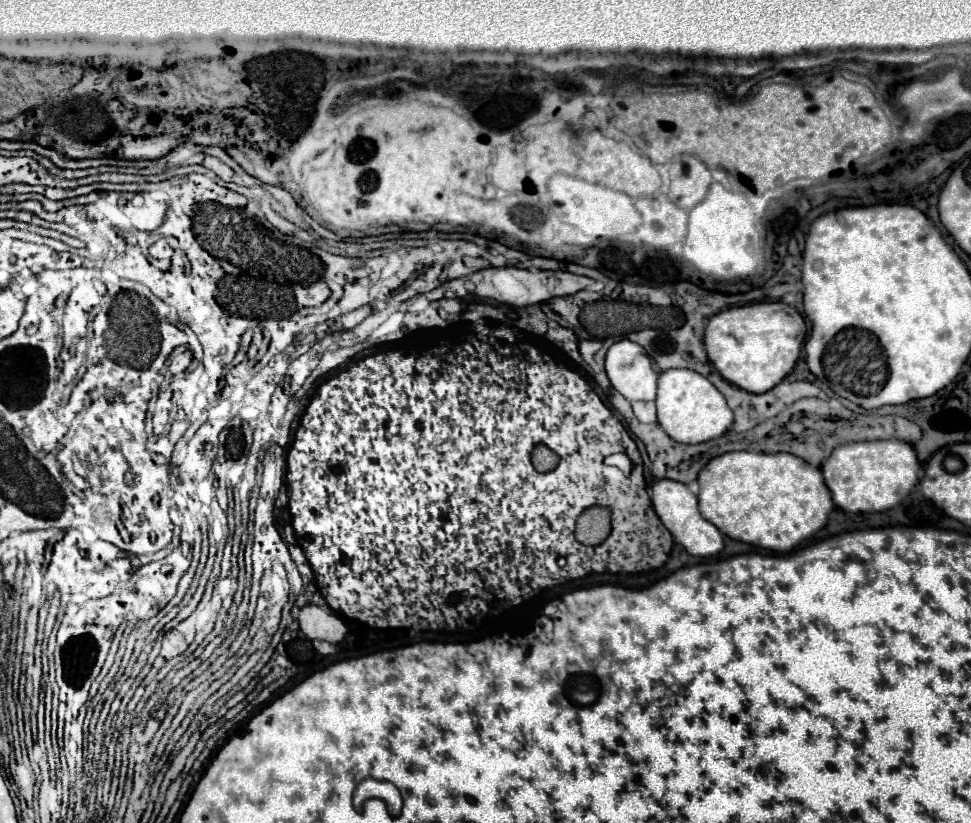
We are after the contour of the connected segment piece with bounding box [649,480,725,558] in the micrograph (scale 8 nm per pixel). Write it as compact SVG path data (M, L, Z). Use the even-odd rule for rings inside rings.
M657 480L651 488L651 500L653 500L653 508L657 512L657 516L661 518L663 526L673 534L675 542L681 544L691 556L699 556L699 558L709 558L709 556L717 556L723 550L723 534L719 532L717 526L713 526L711 522L707 522L697 506L697 496L685 486L685 484L675 484L673 480Z

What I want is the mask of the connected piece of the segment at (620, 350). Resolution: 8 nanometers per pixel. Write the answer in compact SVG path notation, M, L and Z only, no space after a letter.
M631 340L615 342L607 350L605 370L611 386L629 402L655 400L659 372L639 344Z

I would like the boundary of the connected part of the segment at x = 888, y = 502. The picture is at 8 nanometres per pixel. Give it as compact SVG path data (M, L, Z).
M903 440L851 442L835 448L821 464L833 502L845 512L885 512L899 506L919 482L921 464L911 444Z

